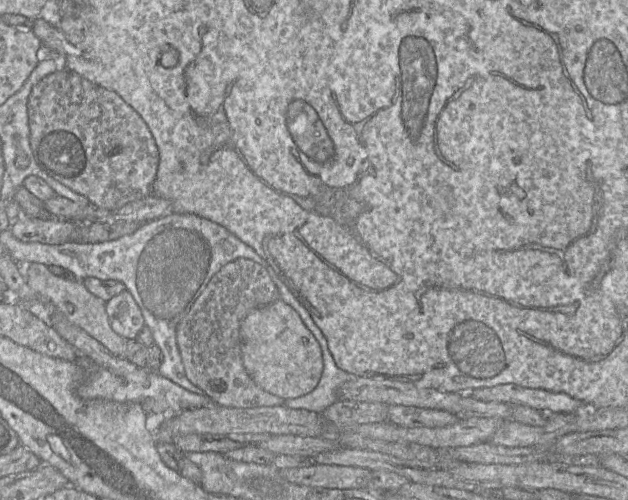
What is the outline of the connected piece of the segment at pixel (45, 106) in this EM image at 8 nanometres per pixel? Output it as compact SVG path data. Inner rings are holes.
M61 68L45 76L32 87L28 100L28 120L30 145L39 167L53 179L67 186L74 192L85 196L95 207L115 211L129 202L153 195L152 185L156 178L159 164L159 150L156 141L140 114L127 104L116 92L90 82L74 71Z

